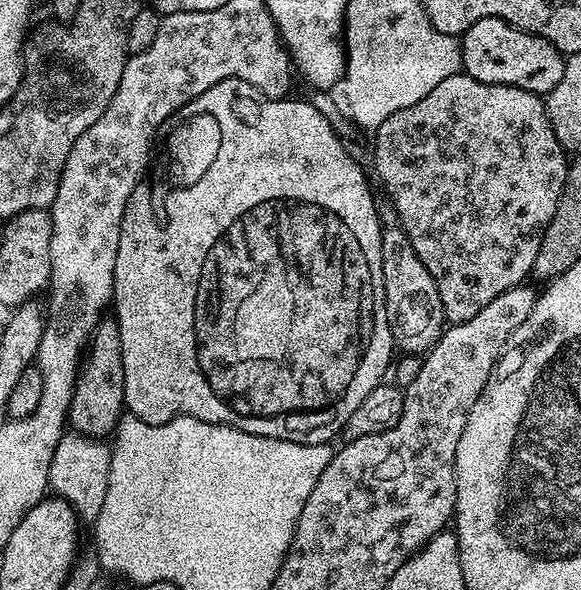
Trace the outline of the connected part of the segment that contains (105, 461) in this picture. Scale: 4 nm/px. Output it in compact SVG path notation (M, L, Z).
M74 432L64 433L63 438L57 444L53 452L53 460L49 464L49 476L47 477L50 489L60 498L64 498L75 509L76 515L84 523L94 523L101 512L101 504L105 504L105 492L109 488L109 472L111 471L112 447L103 440L86 438L83 434Z

